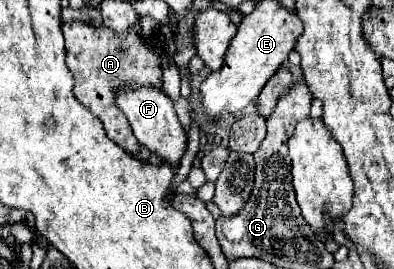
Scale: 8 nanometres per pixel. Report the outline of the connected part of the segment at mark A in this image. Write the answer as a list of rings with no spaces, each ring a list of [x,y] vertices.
[[[66,21],[62,25],[62,29],[66,33],[66,65],[74,75],[74,95],[76,95],[76,99],[80,103],[84,103],[88,107],[88,111],[92,111],[102,121],[102,125],[106,129],[106,135],[114,143],[118,143],[120,147],[138,155],[138,139],[134,137],[124,113],[120,113],[120,109],[116,107],[114,93],[120,89],[120,85],[128,85],[128,83],[132,83],[134,87],[140,87],[140,85],[146,85],[146,83],[156,85],[158,89],[162,87],[162,79],[160,79],[162,71],[160,71],[160,61],[158,61],[158,55],[162,53],[160,41],[156,37],[150,39],[148,43],[142,41],[140,35],[138,35],[140,25],[136,25],[136,29],[132,29],[132,33],[122,33],[122,35],[112,33],[112,29],[108,29],[108,27],[90,27],[82,21]]]

